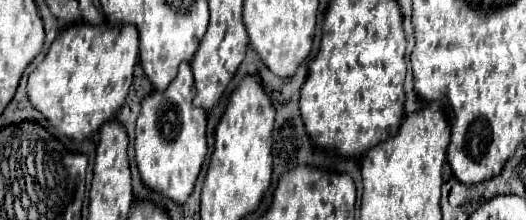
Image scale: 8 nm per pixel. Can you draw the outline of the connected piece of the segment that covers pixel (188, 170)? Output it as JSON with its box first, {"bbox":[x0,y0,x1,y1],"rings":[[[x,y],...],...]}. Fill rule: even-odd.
{"bbox":[136,62,208,204],"rings":[[[182,62],[178,68],[178,76],[174,78],[174,82],[164,90],[164,92],[152,92],[142,100],[142,110],[140,116],[136,120],[136,164],[142,176],[142,182],[158,192],[164,192],[166,196],[170,196],[176,204],[184,204],[186,198],[190,196],[194,182],[198,178],[198,172],[202,168],[202,162],[206,158],[208,152],[208,144],[206,144],[206,110],[196,106],[194,102],[196,98],[196,88],[194,88],[194,80],[192,80],[192,70],[190,70],[190,62]]]}

